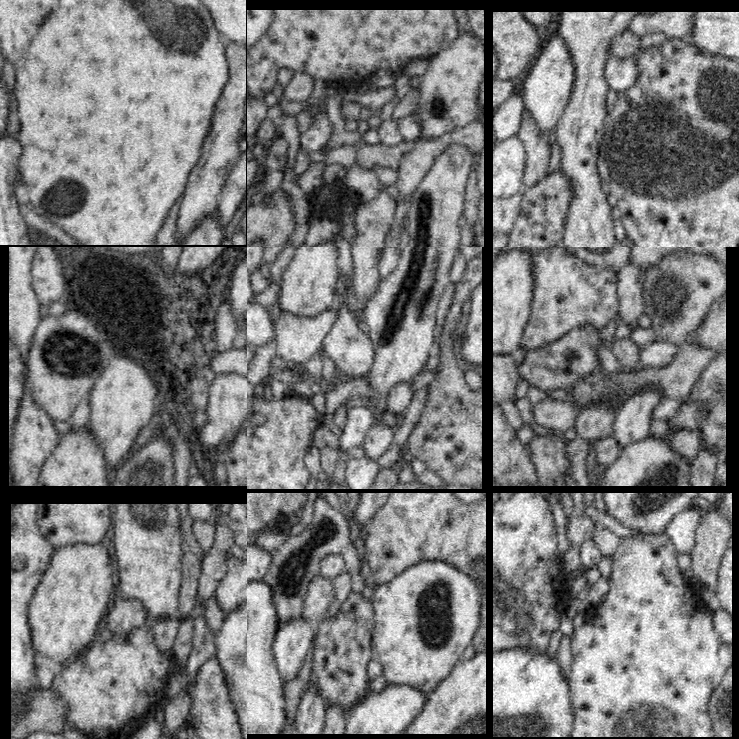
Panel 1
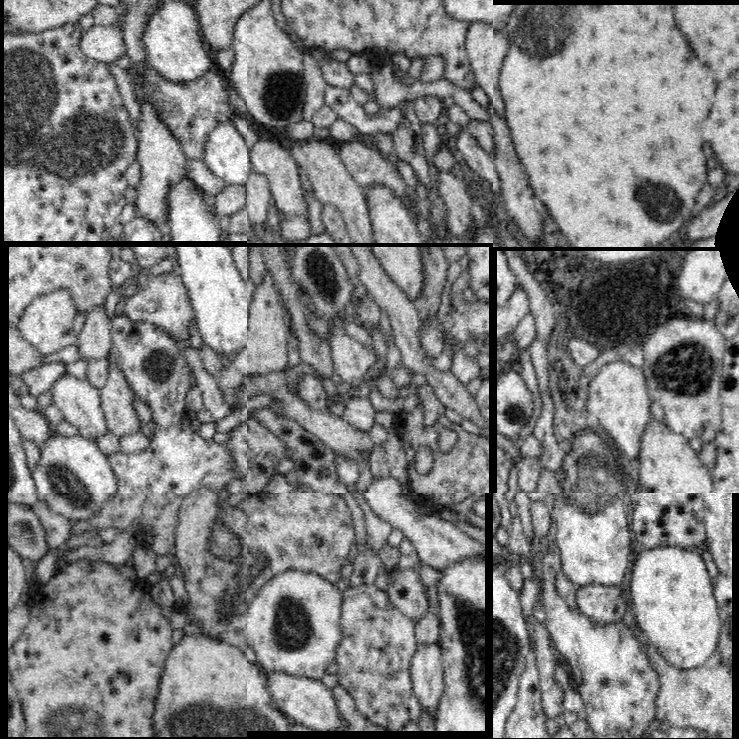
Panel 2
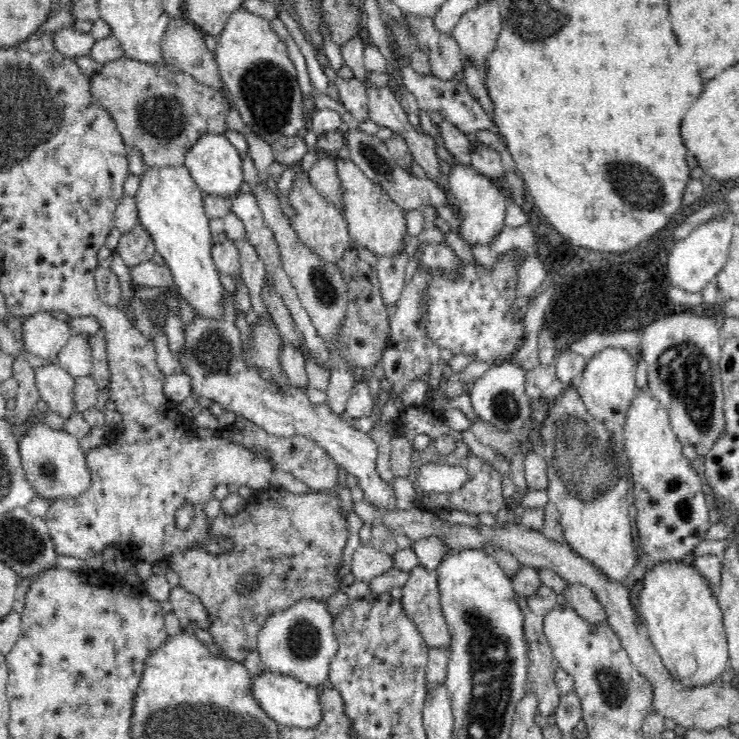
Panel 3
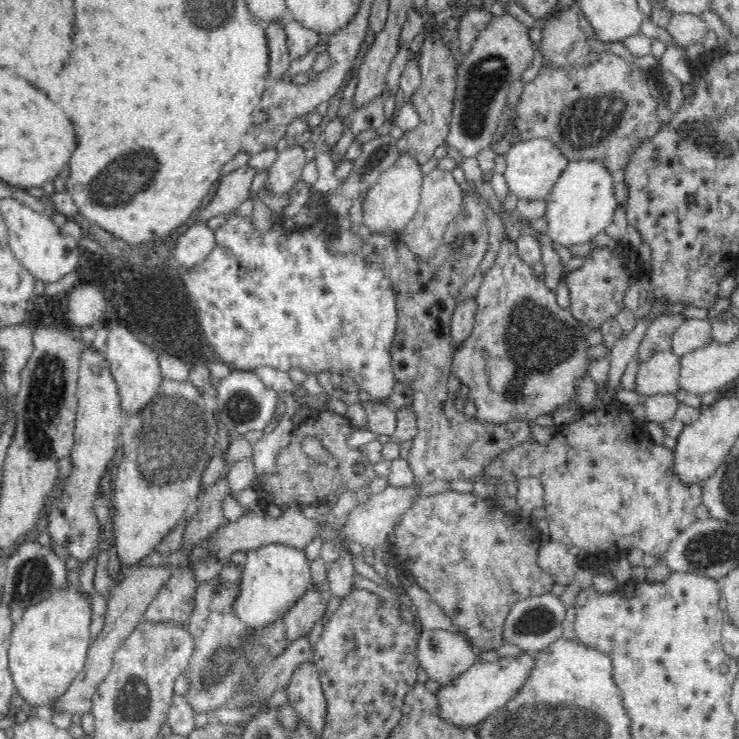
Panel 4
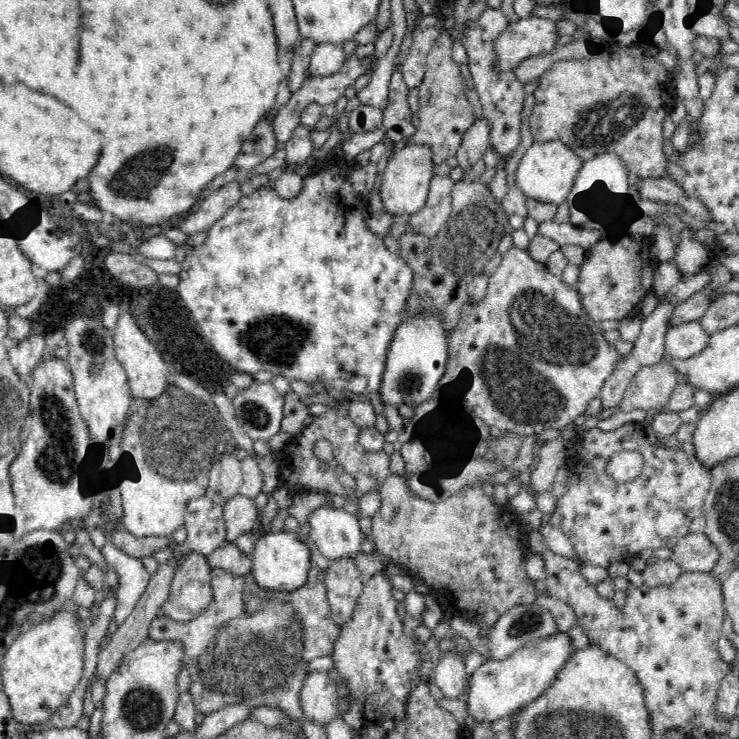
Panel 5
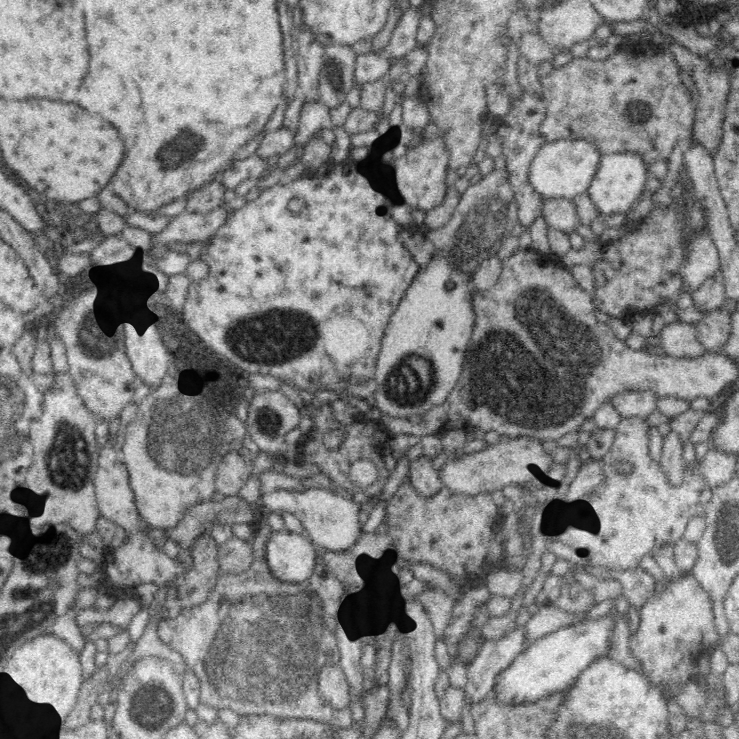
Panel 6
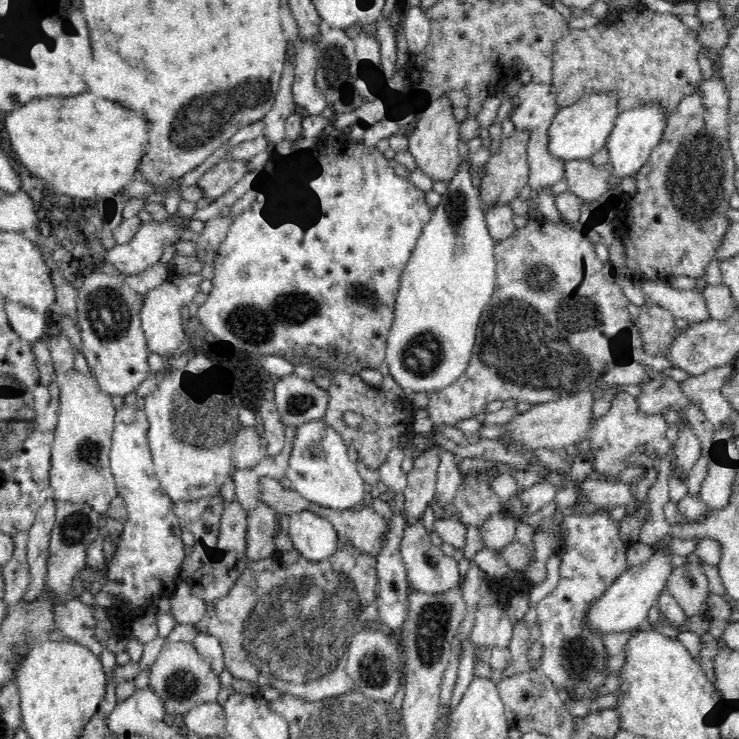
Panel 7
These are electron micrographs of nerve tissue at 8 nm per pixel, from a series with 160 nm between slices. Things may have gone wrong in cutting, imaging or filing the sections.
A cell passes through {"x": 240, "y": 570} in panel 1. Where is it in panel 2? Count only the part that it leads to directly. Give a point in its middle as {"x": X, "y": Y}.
{"x": 438, "y": 542}

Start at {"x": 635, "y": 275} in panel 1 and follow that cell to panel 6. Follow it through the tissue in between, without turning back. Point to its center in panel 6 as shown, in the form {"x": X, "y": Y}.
{"x": 630, "y": 404}

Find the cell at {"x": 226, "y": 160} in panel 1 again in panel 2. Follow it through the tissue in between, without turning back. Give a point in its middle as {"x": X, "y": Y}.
{"x": 485, "y": 43}

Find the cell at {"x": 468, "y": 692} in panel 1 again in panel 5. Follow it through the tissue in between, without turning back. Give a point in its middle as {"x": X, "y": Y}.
{"x": 590, "y": 727}

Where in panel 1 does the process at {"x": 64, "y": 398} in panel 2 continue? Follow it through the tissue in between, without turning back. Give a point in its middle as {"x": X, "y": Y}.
{"x": 633, "y": 423}

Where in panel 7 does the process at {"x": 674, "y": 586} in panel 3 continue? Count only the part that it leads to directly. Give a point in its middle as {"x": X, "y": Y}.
{"x": 61, "y": 685}

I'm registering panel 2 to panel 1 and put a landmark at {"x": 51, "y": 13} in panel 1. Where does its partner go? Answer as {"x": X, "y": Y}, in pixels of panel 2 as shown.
{"x": 686, "y": 19}

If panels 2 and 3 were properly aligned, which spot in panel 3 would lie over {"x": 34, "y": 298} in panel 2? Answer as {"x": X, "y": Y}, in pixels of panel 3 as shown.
{"x": 26, "y": 298}

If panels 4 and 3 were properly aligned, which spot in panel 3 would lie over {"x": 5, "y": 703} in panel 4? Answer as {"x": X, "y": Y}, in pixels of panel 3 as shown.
{"x": 733, "y": 703}

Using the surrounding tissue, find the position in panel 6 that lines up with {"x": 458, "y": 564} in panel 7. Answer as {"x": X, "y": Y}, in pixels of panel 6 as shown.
{"x": 439, "y": 592}

